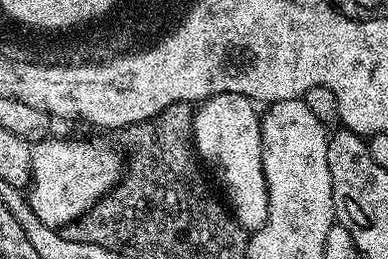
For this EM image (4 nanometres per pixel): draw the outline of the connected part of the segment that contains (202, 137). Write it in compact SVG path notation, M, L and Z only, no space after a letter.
M234 93L205 99L195 108L192 116L192 141L199 158L216 170L224 186L223 198L232 216L249 233L258 230L268 220L268 190L262 169L261 118L257 104L244 95Z

